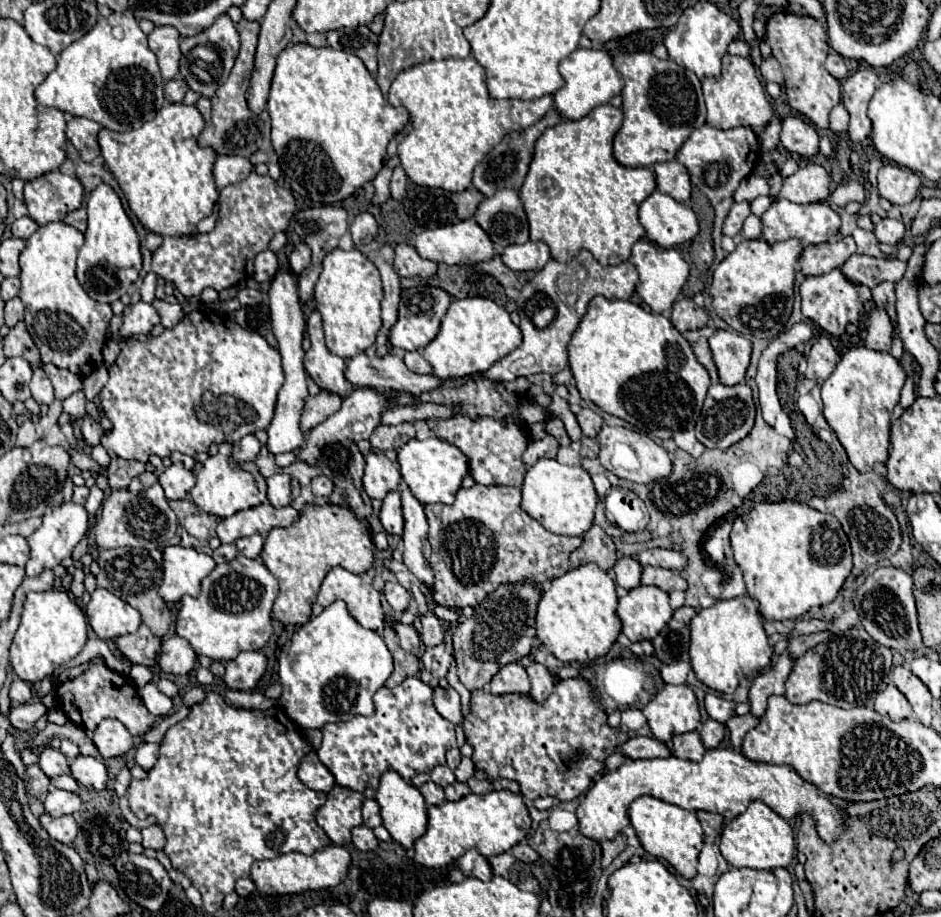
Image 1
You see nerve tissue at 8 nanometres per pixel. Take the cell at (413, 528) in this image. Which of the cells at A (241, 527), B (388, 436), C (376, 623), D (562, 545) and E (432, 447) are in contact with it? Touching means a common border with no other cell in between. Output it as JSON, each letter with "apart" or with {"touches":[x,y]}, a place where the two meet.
{"A":"apart","B":"apart","C":"apart","D":{"touches":[430,546]},"E":{"touches":[414,496]}}

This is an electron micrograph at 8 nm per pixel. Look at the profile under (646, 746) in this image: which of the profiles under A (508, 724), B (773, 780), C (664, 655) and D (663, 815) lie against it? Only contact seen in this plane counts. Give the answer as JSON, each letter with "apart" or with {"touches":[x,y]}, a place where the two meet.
{"A":{"touches":[622,743]},"B":{"touches":[648,758]},"C":"apart","D":"apart"}

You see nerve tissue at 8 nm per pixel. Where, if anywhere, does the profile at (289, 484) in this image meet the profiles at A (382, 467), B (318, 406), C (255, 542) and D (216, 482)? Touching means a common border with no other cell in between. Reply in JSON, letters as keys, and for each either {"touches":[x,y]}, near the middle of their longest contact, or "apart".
{"A":"apart","B":"apart","C":"apart","D":{"touches":[265,490]}}

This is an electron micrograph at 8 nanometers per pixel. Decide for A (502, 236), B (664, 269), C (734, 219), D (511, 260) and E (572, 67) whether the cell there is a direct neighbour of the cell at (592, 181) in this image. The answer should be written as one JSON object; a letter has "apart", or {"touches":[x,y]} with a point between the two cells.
{"A":{"touches":[525,213]},"B":{"touches":[632,246]},"C":"apart","D":{"touches":[545,243]},"E":{"touches":[585,114]}}

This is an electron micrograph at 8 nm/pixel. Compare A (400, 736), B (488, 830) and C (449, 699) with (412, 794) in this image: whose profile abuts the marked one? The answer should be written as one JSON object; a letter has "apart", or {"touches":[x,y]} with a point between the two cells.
{"A":{"touches":[396,772]},"B":{"touches":[424,831]},"C":"apart"}

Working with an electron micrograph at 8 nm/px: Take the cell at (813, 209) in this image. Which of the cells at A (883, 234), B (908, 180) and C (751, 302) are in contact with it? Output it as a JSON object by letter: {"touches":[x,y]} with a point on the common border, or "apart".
{"A":"apart","B":"apart","C":{"touches":[782,240]}}

